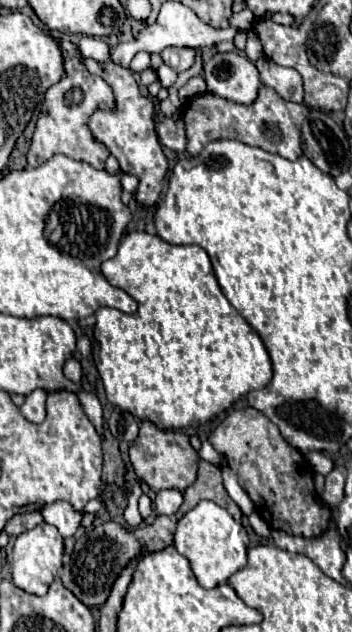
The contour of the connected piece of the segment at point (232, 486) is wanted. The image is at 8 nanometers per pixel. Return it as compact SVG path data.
M223 466L221 470L223 470L223 486L225 486L227 494L235 500L235 504L241 508L243 514L251 514L251 512L255 510L255 508L253 508L253 502L251 502L251 498L247 496L247 492L239 486L235 472L233 472L229 466Z

